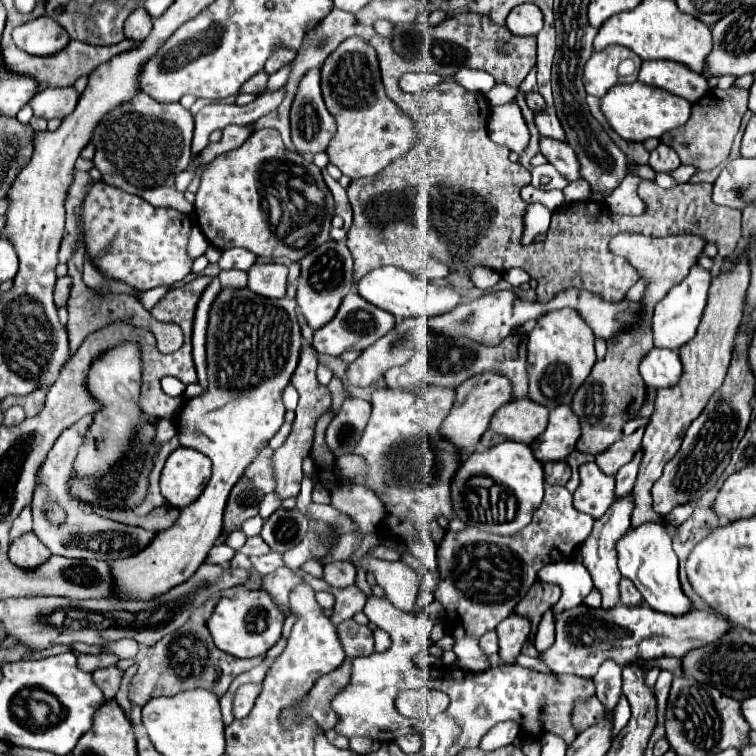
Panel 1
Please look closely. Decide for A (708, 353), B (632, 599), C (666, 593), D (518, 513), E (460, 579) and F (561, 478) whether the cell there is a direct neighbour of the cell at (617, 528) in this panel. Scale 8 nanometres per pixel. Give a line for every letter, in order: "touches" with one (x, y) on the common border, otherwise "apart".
A: touches (633, 508)
B: touches (618, 590)
C: touches (616, 552)
D: apart
E: touches (587, 536)
F: apart

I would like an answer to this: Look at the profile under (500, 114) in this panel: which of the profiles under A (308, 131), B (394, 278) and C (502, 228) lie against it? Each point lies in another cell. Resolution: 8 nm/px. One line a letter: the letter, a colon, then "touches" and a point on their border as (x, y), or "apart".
A: apart
B: apart
C: touches (489, 135)

